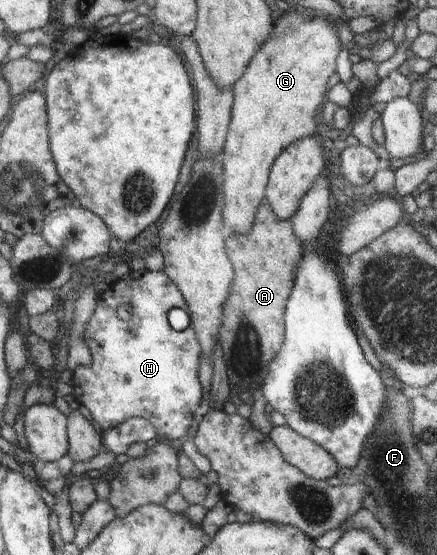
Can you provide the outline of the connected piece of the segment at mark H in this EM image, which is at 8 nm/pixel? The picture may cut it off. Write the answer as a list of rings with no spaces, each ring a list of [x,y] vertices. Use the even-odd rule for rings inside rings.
[[[132,270],[98,295],[96,310],[88,319],[83,334],[92,362],[72,371],[70,400],[88,408],[102,432],[132,417],[140,417],[155,426],[158,440],[180,440],[188,434],[202,396],[198,380],[200,344],[191,323],[180,332],[168,324],[166,314],[170,308],[189,312],[183,293],[164,270]],[[120,304],[132,306],[130,320],[118,318],[116,310]]]

